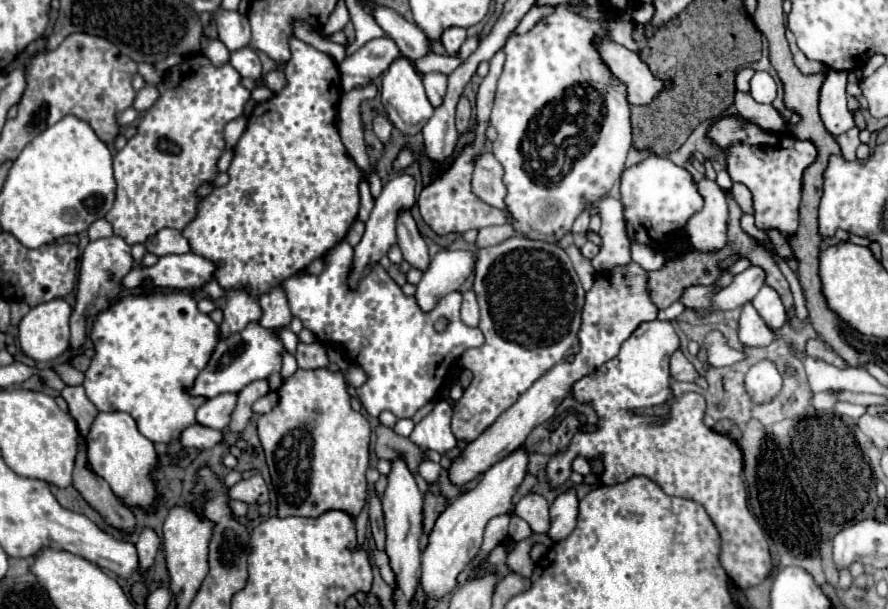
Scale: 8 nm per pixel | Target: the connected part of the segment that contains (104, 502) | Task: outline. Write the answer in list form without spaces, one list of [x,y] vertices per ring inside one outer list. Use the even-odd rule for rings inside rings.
[[[78,435],[78,455],[76,455],[76,465],[74,465],[74,477],[72,485],[80,491],[80,495],[96,509],[102,513],[102,517],[124,531],[132,531],[134,527],[134,515],[130,509],[118,503],[116,495],[112,493],[110,485],[98,477],[92,469],[88,469],[88,459],[86,459],[86,441],[82,435]]]

